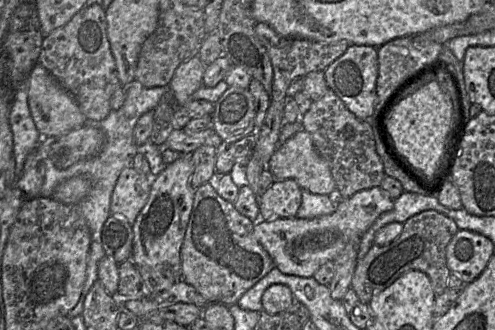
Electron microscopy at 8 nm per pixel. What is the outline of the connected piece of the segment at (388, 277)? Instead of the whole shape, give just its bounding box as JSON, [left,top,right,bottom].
[351,210,458,304]

